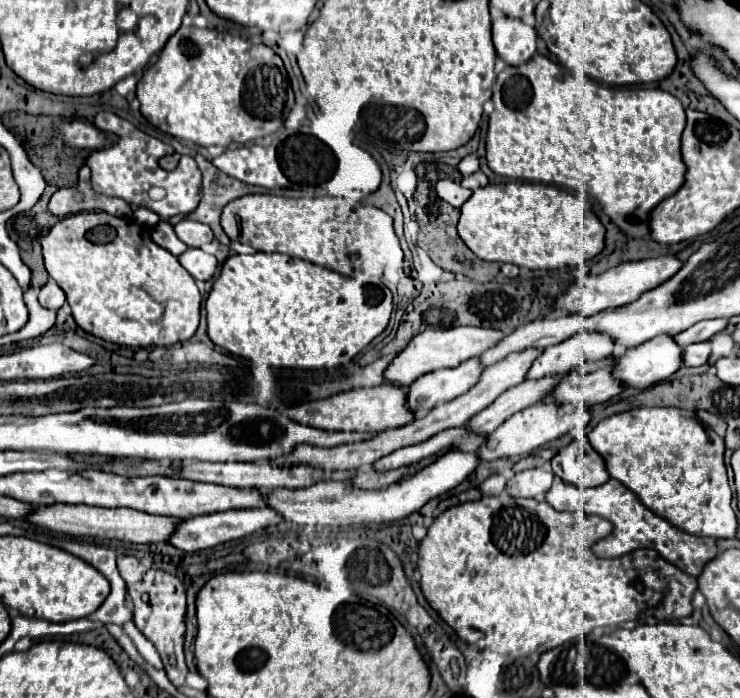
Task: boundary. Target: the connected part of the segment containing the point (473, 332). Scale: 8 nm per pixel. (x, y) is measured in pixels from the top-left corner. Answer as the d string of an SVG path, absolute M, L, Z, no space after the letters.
M459 326L459 328L429 328L417 334L385 368L383 378L387 384L397 388L409 388L419 376L441 370L441 368L455 368L461 362L479 356L483 350L495 346L503 338L501 330L487 330L487 328L473 328L473 326Z

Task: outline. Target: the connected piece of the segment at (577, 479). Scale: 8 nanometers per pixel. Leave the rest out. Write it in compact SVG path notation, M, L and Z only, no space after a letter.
M585 436L575 438L571 444L561 448L551 460L555 476L563 482L593 488L609 480L603 458L593 450Z

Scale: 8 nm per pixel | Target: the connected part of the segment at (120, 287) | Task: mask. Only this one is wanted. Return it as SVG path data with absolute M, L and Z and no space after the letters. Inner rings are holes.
M79 212L57 222L43 238L43 258L49 276L67 294L67 302L73 310L75 322L89 334L123 346L153 348L171 346L189 340L199 326L201 294L191 274L179 264L179 260L159 248L149 234L149 228L129 222L125 218L111 216L107 212ZM97 230L107 230L105 236Z

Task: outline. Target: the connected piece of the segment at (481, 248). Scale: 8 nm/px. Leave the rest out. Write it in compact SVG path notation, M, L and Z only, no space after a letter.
M529 182L489 184L475 190L461 206L457 230L467 248L481 260L509 262L529 270L577 268L605 248L605 228L591 212L585 194Z

